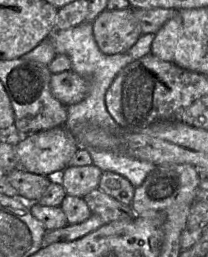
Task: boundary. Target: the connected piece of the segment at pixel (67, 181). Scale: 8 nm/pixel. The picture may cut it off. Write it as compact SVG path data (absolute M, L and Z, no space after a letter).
M95 165L67 166L62 172L62 186L71 196L84 198L99 187L102 171Z

